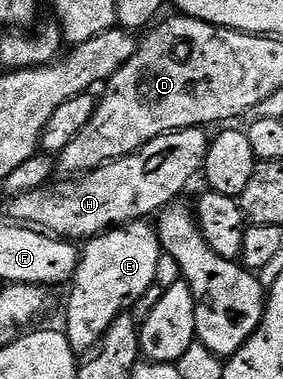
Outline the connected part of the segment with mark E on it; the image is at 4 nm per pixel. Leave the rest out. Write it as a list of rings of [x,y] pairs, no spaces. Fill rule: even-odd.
[[[150,222],[124,224],[117,228],[111,228],[108,232],[101,232],[100,235],[95,236],[92,240],[85,241],[84,247],[81,249],[78,258],[78,265],[74,271],[74,279],[68,288],[68,291],[70,291],[70,297],[66,300],[66,325],[64,325],[64,331],[68,338],[68,346],[72,346],[72,350],[75,354],[93,353],[94,349],[98,347],[99,342],[102,341],[104,334],[108,330],[108,326],[112,326],[112,322],[116,322],[118,316],[123,315],[123,313],[129,310],[130,307],[138,301],[140,294],[144,294],[144,290],[155,287],[154,279],[156,278],[156,262],[160,262],[162,255],[164,255],[162,251],[162,243],[158,241],[158,233],[155,225]]]

